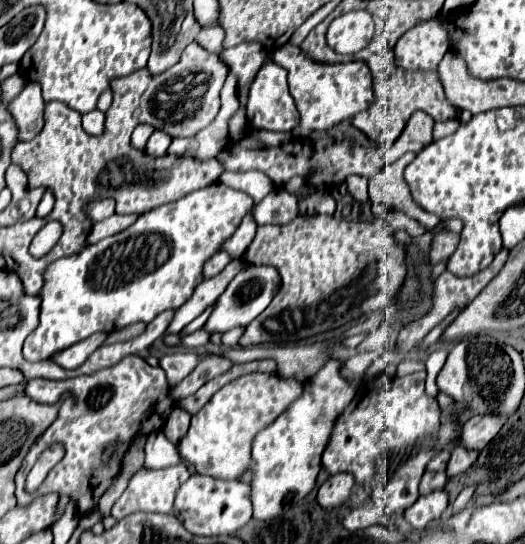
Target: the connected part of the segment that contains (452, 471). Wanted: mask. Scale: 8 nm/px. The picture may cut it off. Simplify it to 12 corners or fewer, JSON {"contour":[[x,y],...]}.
{"contour":[[456,446],[446,476],[466,472],[476,462],[478,452]]}

